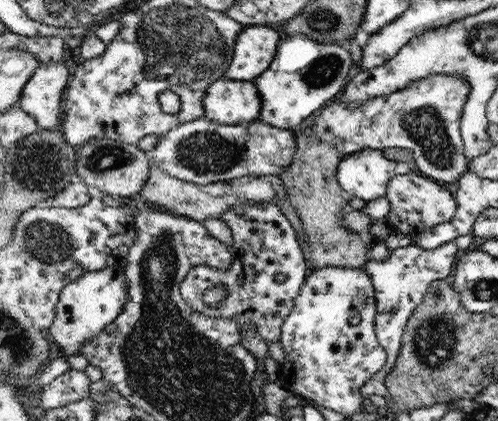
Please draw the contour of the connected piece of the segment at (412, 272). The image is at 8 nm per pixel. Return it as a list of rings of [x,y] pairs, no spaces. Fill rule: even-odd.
[[[455,241],[444,243],[442,246],[430,250],[412,243],[407,247],[390,250],[390,256],[387,256],[386,260],[368,260],[368,264],[363,267],[371,279],[376,280],[375,334],[380,336],[379,343],[384,344],[384,349],[387,351],[384,372],[376,372],[378,376],[372,377],[372,380],[360,387],[360,392],[364,397],[379,394],[384,398],[390,398],[390,392],[385,384],[386,375],[396,366],[396,359],[398,359],[398,353],[402,347],[402,335],[410,315],[426,296],[431,282],[445,280],[452,272],[452,268],[456,264],[456,254],[458,254],[458,246]]]

